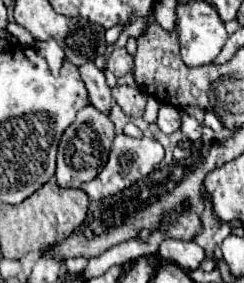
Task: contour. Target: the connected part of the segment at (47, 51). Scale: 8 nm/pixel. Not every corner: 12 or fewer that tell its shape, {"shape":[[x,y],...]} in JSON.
{"shape":[[52,38],[36,42],[50,70],[56,74],[64,60],[62,48]]}

